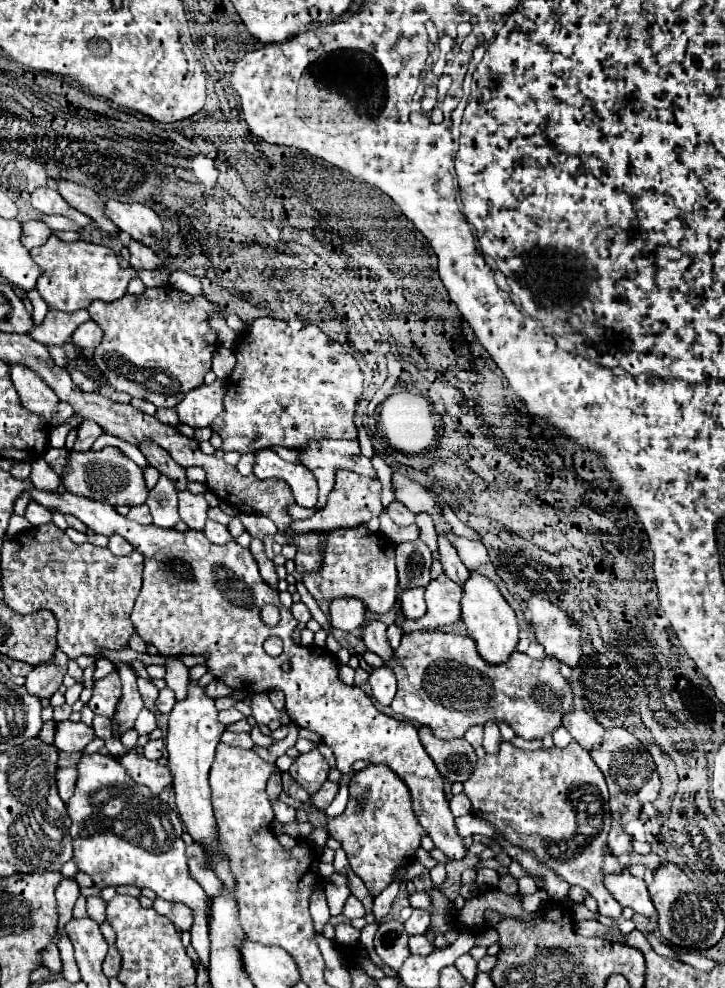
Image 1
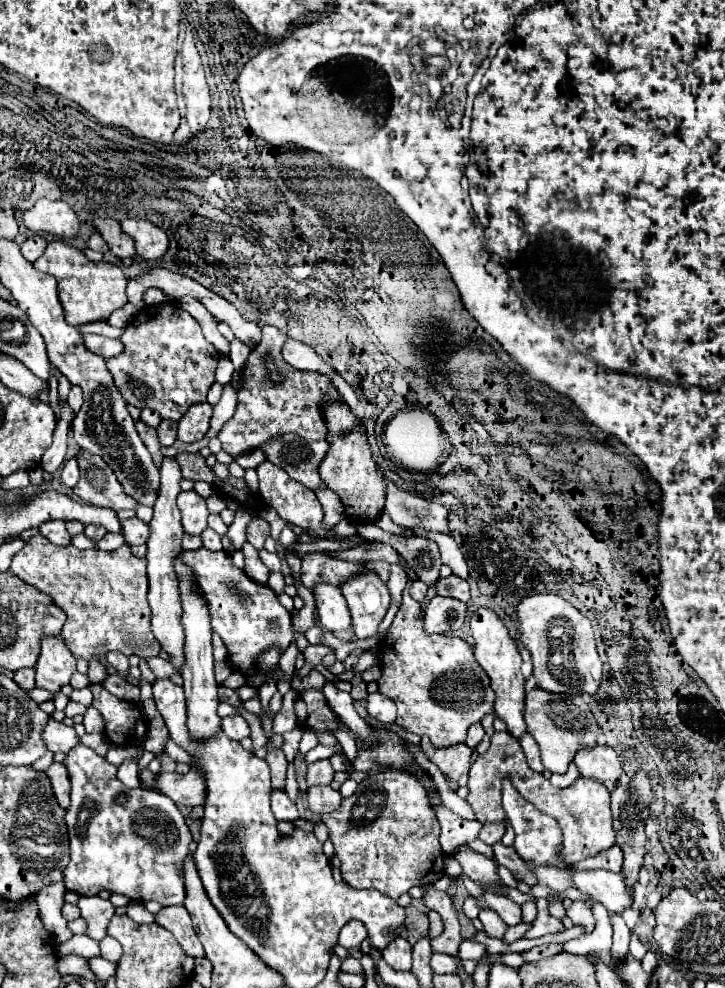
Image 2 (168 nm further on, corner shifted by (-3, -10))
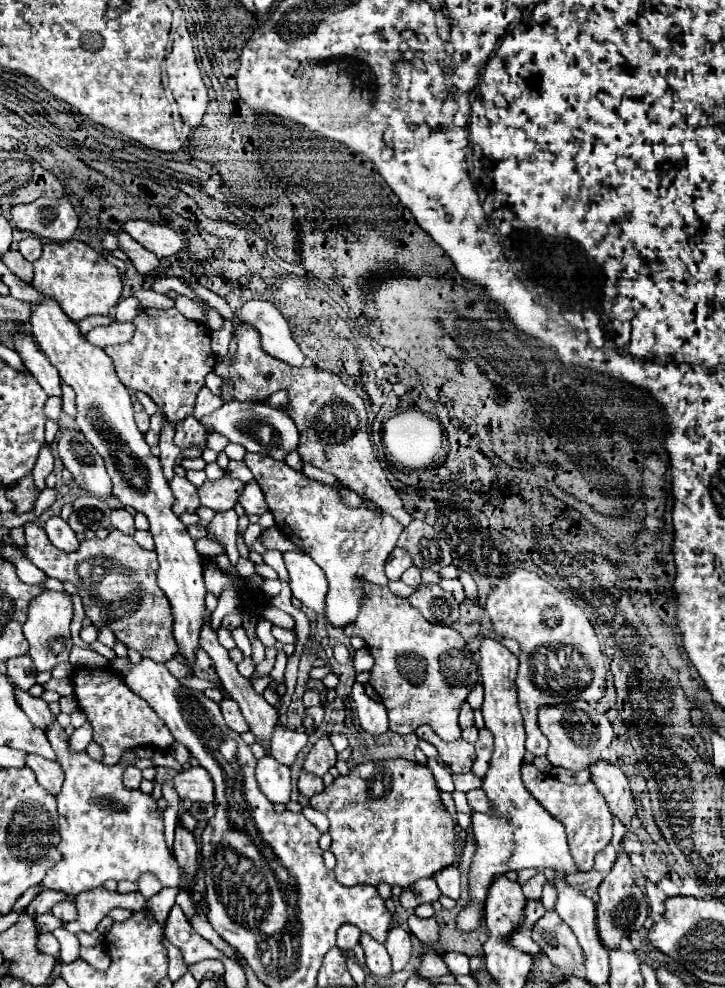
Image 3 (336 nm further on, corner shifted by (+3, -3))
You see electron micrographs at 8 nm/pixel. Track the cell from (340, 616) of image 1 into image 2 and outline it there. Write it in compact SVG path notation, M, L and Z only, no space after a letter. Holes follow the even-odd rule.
M320 582L314 586L314 600L316 600L318 622L322 628L334 634L350 630L350 612L346 608L346 600L340 588Z

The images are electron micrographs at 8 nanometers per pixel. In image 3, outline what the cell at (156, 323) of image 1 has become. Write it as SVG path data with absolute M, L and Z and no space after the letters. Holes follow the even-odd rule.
M176 307L166 309L166 311L142 309L134 317L132 325L136 325L136 333L132 335L130 341L126 341L122 345L110 345L110 347L104 349L114 361L114 369L116 369L118 379L126 385L128 391L134 391L134 393L142 391L148 397L152 397L152 401L166 415L168 421L172 421L172 423L182 421L184 417L188 417L194 411L196 395L198 395L200 387L204 385L206 375L216 365L216 355L210 349L210 331L208 331L208 327L204 327L202 323L186 319Z

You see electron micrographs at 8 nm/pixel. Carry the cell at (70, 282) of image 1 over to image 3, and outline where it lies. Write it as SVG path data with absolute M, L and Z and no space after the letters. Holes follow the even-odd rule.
M64 241L64 243L44 243L42 257L34 263L34 281L32 285L54 297L72 321L82 321L88 315L106 315L122 297L122 277L114 265L104 261L100 253L88 247L82 241Z

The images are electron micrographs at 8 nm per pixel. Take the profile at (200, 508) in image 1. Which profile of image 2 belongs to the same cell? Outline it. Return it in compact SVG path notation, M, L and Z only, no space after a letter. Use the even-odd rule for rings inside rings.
M194 490L178 494L178 508L182 512L182 528L186 534L200 536L200 532L208 528L206 518L210 512L206 508L206 500Z

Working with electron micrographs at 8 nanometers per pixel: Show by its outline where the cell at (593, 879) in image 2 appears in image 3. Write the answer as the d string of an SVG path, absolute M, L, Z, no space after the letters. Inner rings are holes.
M484 637L480 641L480 677L484 685L484 703L482 703L482 715L486 727L494 733L494 755L490 761L490 769L484 777L484 791L488 799L494 803L494 817L485 813L475 812L471 818L472 833L478 841L478 851L474 853L472 865L470 865L470 889L472 889L472 907L460 911L456 923L462 931L472 931L480 923L480 915L484 909L486 889L490 887L492 879L500 873L506 873L510 869L520 871L526 867L532 867L536 871L554 869L558 873L580 873L576 869L576 863L572 861L572 855L568 851L564 825L556 821L524 787L520 779L520 765L524 761L524 725L522 715L516 701L516 669L518 669L518 657L510 653L500 641Z

